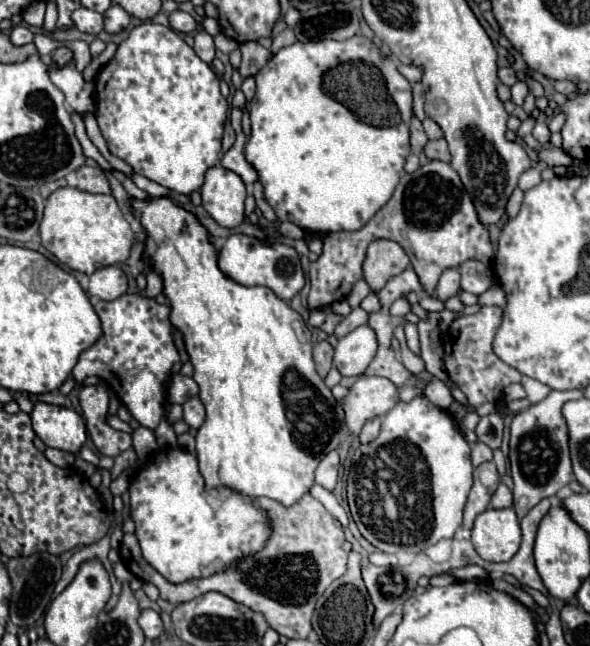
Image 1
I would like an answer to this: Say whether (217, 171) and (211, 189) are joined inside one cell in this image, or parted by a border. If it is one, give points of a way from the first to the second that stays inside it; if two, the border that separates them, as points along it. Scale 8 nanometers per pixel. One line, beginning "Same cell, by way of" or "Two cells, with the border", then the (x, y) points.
Same cell, by way of (210, 188)

